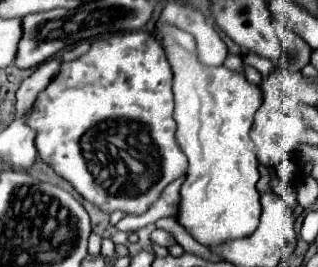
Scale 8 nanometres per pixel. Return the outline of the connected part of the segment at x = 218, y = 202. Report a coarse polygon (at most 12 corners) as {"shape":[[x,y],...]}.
{"shape":[[160,23],[188,157],[176,221],[204,247],[260,219],[262,91]]}

